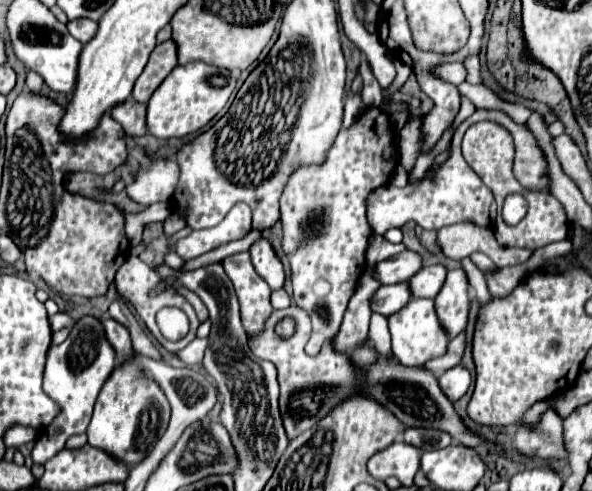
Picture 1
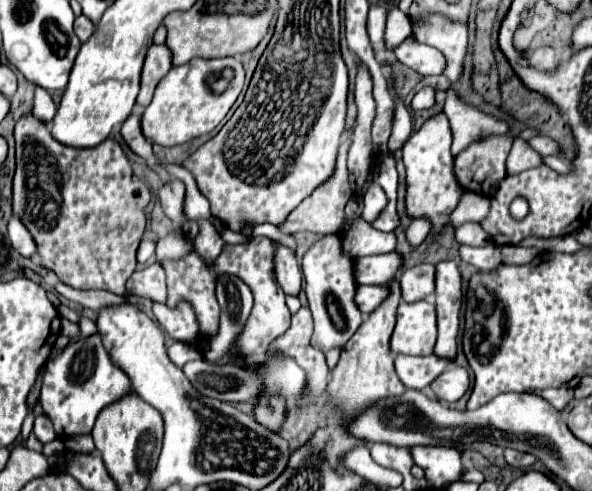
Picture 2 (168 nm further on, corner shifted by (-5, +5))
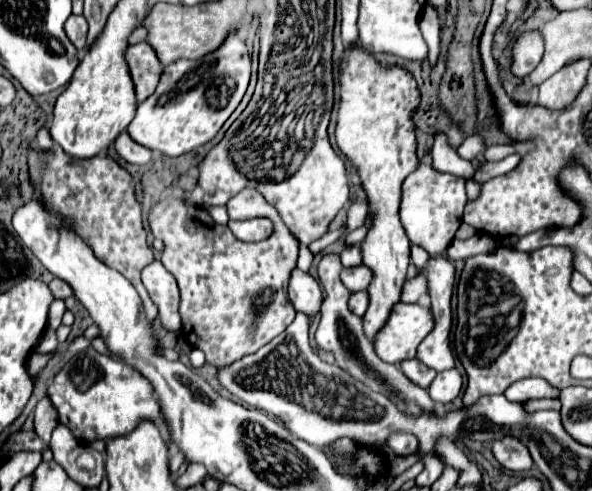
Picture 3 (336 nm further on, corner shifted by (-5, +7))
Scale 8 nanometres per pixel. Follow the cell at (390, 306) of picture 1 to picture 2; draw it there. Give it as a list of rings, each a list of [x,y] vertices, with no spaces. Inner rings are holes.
[[[359,285],[355,293],[355,303],[359,305],[359,311],[363,315],[369,315],[377,309],[377,305],[389,295],[389,289],[385,285]]]

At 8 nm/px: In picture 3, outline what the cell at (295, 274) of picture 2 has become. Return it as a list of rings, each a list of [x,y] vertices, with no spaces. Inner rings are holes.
[[[293,269],[287,291],[289,291],[289,299],[295,311],[303,311],[305,315],[309,315],[309,319],[319,313],[323,295],[321,295],[321,287],[317,279],[313,279],[309,273]]]

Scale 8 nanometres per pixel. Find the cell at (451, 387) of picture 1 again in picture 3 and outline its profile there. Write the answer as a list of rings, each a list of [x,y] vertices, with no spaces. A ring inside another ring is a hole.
[[[449,369],[449,371],[443,371],[443,373],[437,373],[437,377],[433,379],[431,387],[429,387],[429,395],[435,403],[451,403],[459,391],[461,391],[461,385],[463,385],[463,377],[457,369]]]

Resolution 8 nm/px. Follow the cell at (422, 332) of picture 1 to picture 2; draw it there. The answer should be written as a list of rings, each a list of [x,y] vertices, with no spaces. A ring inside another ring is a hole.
[[[427,301],[401,303],[397,309],[397,325],[389,341],[393,355],[431,355],[435,339],[435,305]]]

